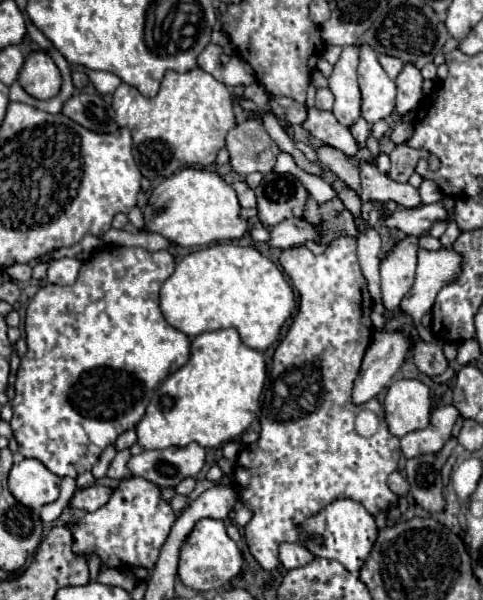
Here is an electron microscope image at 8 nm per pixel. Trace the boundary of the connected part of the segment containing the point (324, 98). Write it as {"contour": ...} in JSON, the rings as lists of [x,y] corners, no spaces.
{"contour":[[[317,89],[317,103],[315,103],[317,109],[323,109],[323,111],[331,111],[333,107],[333,93],[329,89]]]}

